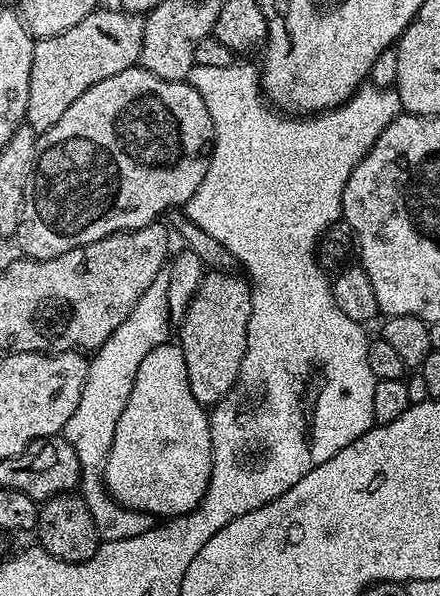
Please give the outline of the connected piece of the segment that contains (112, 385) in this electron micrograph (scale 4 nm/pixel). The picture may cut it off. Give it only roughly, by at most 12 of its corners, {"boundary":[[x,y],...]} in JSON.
{"boundary":[[169,267],[89,357],[61,435],[83,468],[79,493],[101,541],[134,538],[155,517],[104,485],[116,422],[136,370],[172,319]]}

